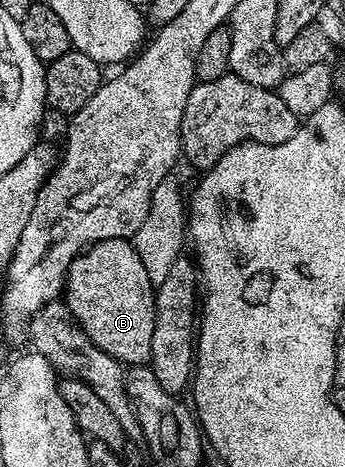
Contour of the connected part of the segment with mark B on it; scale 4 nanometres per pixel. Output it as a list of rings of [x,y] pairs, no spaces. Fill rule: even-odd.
[[[111,238],[96,242],[82,251],[70,264],[67,281],[63,287],[63,298],[74,320],[85,335],[107,352],[116,362],[126,367],[144,366],[151,356],[151,335],[155,333],[155,288],[139,252],[128,238]]]

